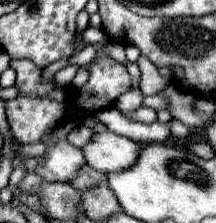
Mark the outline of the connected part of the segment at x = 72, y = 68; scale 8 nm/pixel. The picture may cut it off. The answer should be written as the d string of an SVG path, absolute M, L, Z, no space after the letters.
M68 65L60 69L54 75L54 81L58 84L70 84L78 71L77 65Z

